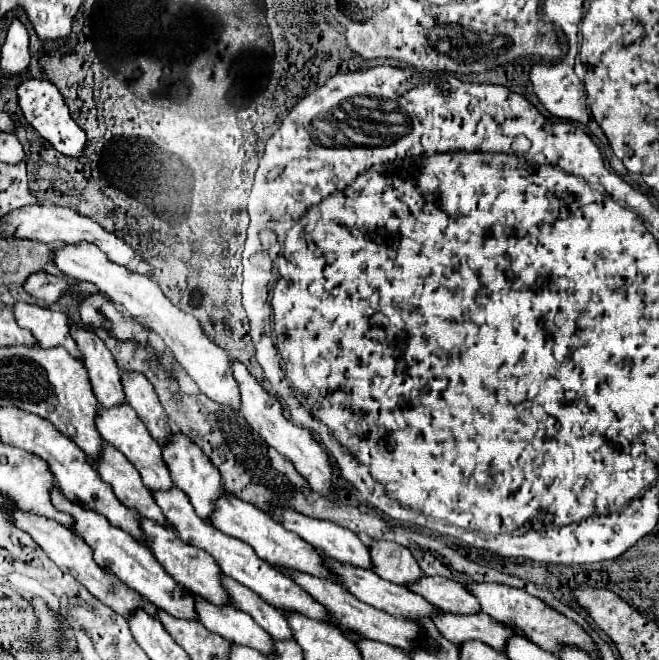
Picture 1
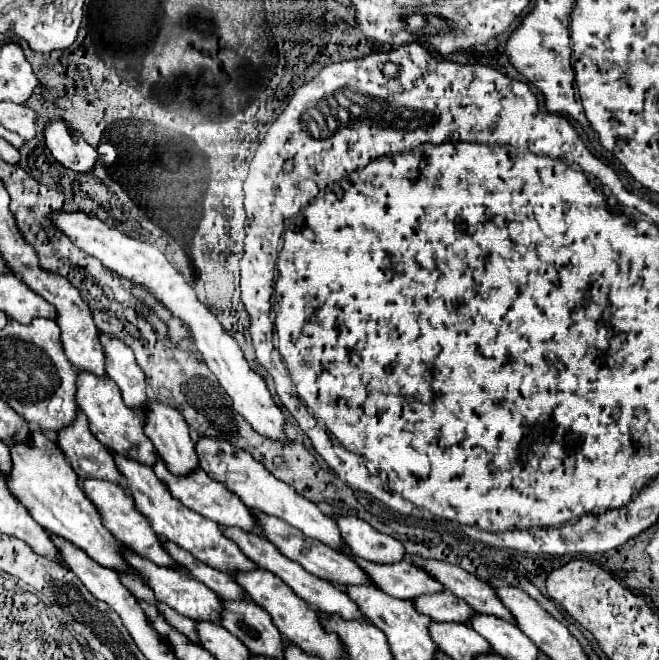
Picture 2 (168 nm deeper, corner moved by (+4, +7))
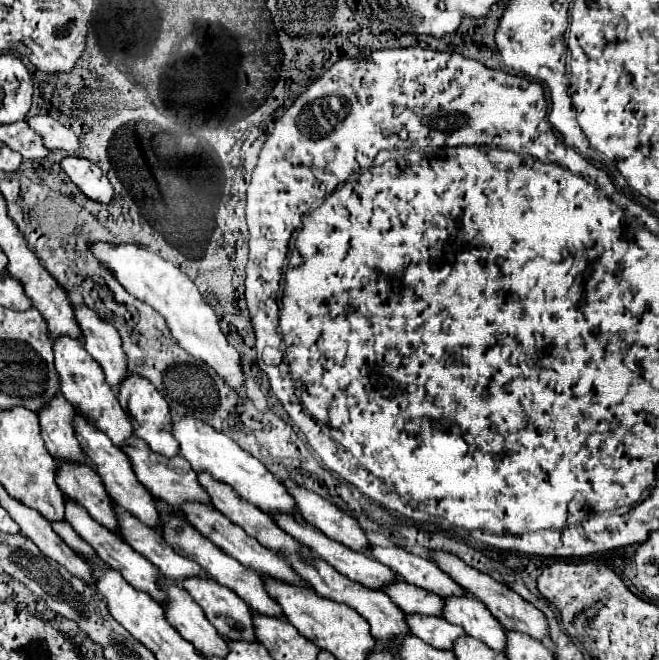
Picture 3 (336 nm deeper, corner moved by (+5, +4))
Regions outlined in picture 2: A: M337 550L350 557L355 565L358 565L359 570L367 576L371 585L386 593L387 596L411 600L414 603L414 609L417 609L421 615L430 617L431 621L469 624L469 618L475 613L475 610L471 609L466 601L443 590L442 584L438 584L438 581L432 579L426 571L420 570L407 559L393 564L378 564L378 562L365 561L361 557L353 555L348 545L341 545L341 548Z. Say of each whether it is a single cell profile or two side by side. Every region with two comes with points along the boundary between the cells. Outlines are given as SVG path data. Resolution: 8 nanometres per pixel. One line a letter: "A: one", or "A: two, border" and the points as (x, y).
A: two, border (442, 590), (420, 594), (410, 599)

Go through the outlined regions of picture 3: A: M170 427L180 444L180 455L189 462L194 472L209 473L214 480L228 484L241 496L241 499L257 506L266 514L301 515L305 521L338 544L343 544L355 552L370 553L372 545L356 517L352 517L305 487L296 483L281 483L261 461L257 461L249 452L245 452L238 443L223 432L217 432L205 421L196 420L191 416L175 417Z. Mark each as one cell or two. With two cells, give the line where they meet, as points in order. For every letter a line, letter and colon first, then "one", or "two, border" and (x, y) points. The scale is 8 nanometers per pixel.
A: two, border (286, 484), (285, 488), (294, 500), (300, 514)

